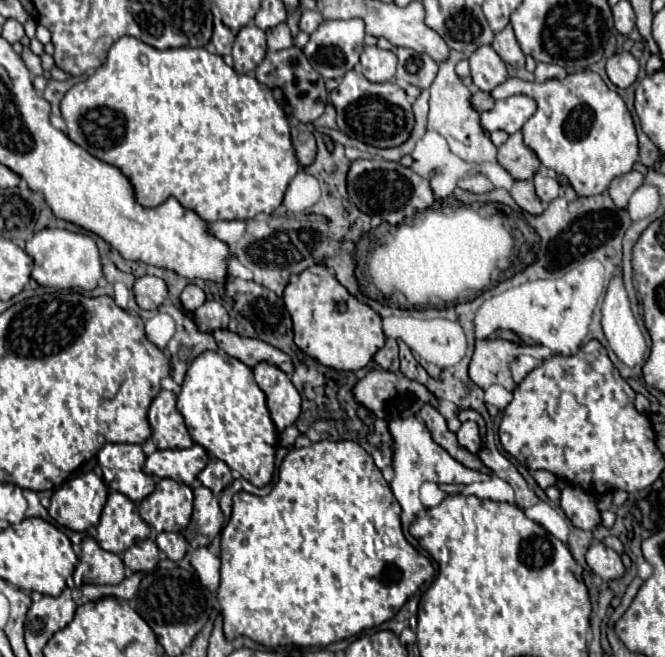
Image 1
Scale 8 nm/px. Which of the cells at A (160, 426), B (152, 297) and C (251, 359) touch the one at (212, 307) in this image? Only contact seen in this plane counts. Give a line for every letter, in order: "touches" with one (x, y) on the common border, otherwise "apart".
A: apart
B: apart
C: touches (219, 328)

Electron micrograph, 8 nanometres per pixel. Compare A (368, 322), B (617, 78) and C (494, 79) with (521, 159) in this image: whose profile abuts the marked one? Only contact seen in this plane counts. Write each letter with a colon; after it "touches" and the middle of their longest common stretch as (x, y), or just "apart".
A: apart
B: apart
C: apart

